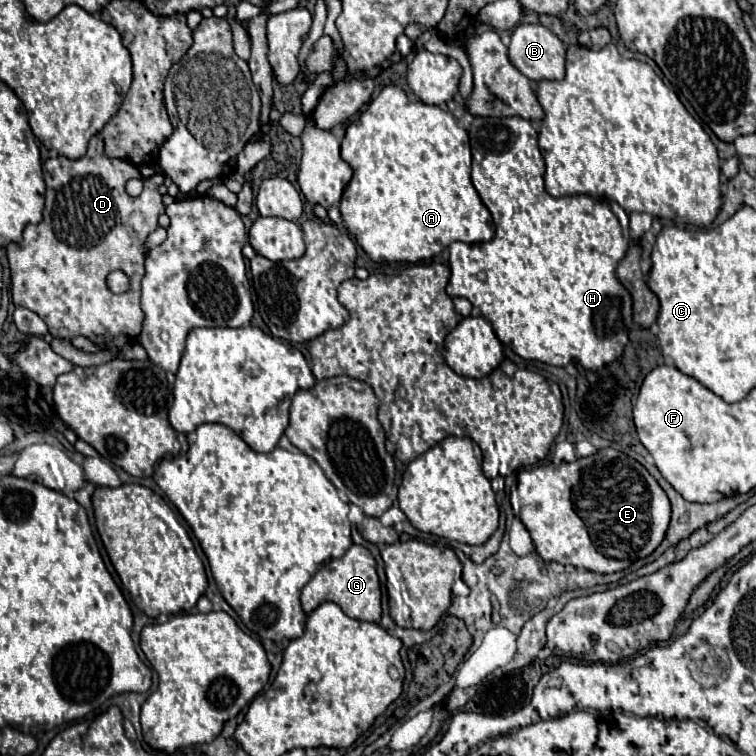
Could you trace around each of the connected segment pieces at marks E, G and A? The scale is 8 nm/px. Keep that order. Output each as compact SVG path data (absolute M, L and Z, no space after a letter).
M613 447L599 449L587 459L577 459L573 465L545 463L520 470L510 490L510 503L529 529L543 561L571 563L595 573L619 573L631 563L649 557L661 545L671 521L671 503L661 485L639 461Z
M351 545L343 557L325 563L315 573L315 577L305 585L301 593L301 605L307 615L325 601L337 603L343 609L343 613L349 615L351 619L371 621L371 623L381 621L381 589L375 571L375 559L363 545Z
M389 85L385 87L375 99L371 99L371 103L367 105L365 113L359 115L357 121L353 121L347 127L345 139L341 143L341 157L353 167L353 177L349 181L349 185L343 191L341 197L341 217L347 225L349 235L355 237L355 241L363 247L363 251L377 263L381 261L407 261L407 263L419 263L421 259L431 259L435 255L439 255L443 249L447 249L453 241L463 241L463 243L483 243L483 241L491 241L495 235L495 225L491 219L489 209L483 205L477 189L471 183L471 147L469 147L469 135L467 131L457 123L457 119L453 117L453 113L443 111L437 105L423 105L421 101L411 101L403 89Z

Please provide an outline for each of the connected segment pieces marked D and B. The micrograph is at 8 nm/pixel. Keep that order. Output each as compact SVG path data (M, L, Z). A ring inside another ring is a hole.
M101 135L91 137L89 149L81 159L67 159L61 155L47 159L43 163L43 177L47 183L43 221L39 225L27 225L21 243L7 245L7 257L11 265L11 299L15 307L25 307L37 313L47 323L49 333L53 335L51 347L61 357L69 359L79 367L101 365L105 361L111 361L115 355L111 351L99 351L99 353L79 351L71 347L69 339L77 335L85 335L93 343L109 341L121 347L141 333L141 323L145 315L139 307L139 297L141 297L141 279L145 273L143 265L147 257L145 239L149 233L157 229L157 219L165 211L159 195L159 185L163 183L163 177L157 175L143 181L143 193L139 197L129 197L125 191L125 183L129 179L139 179L141 175L135 165L107 157L103 151ZM111 271L123 271L129 277L129 289L125 293L117 295L107 287L107 275Z
M521 23L513 29L509 59L533 81L565 77L565 45L539 23Z

